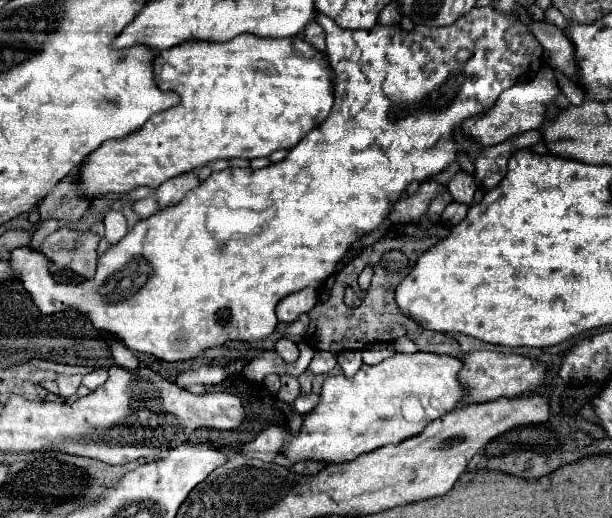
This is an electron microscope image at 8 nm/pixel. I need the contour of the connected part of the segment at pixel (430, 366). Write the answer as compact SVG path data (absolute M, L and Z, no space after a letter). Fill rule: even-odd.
M414 352L414 354L394 354L376 366L362 366L354 378L328 376L324 380L318 406L304 416L300 434L290 436L282 446L282 452L294 462L300 462L306 458L344 462L364 452L376 450L380 446L398 444L410 436L416 436L426 428L428 422L456 408L468 394L468 388L458 378L460 368L464 368L464 362L460 358L434 354L434 352Z

